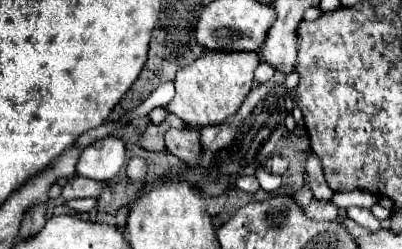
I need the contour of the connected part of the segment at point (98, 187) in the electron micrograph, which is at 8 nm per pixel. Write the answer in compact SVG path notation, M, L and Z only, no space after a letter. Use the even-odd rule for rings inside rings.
M76 177L74 181L66 183L62 189L62 197L64 201L76 199L76 197L98 197L104 189L104 183L94 183L86 177Z

